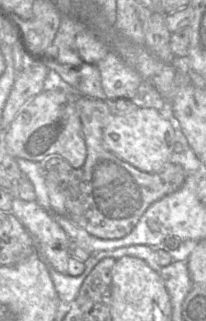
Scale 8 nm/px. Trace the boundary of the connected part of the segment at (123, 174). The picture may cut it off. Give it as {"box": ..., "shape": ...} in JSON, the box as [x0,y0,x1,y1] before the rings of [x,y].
{"box":[39,95,187,240],"shape":[[[78,95],[76,109],[82,124],[83,136],[87,148],[86,161],[82,167],[75,169],[61,156],[50,155],[39,162],[43,170],[43,175],[44,177],[53,179],[60,186],[65,196],[67,216],[73,223],[97,238],[109,240],[123,238],[133,230],[142,215],[154,202],[182,187],[187,173],[182,166],[172,163],[166,164],[158,173],[146,173],[121,160],[107,150],[104,144],[103,134],[112,116],[107,101]]]}

